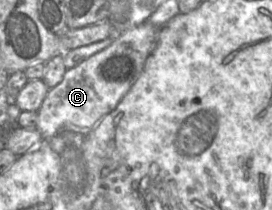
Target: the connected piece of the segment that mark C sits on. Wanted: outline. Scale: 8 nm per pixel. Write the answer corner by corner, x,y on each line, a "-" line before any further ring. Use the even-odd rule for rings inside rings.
149,19
138,26
116,31
114,41
106,49
92,55
74,68
67,69
63,80
54,88
49,89
38,112
38,126
43,140
50,139
60,131
69,130
70,133
90,131
108,113
113,111
122,98
128,93
141,75
146,61
153,53
160,35
161,27
149,22

